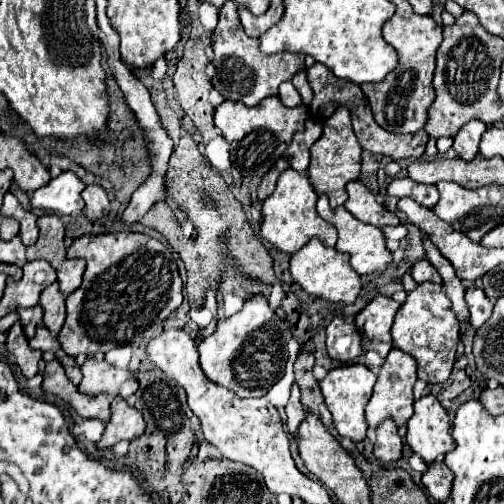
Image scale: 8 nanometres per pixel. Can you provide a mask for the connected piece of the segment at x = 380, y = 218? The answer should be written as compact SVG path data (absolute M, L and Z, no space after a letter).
M361 179L351 181L347 185L349 199L345 203L347 211L351 211L359 221L375 225L375 227L385 227L385 225L399 225L399 217L385 209L381 203L375 201L375 195L365 187Z

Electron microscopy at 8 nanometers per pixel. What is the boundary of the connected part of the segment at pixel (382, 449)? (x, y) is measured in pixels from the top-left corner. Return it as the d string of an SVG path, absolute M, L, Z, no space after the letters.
M385 419L377 427L375 457L383 465L393 465L401 457L401 437L397 433L397 425L393 419Z

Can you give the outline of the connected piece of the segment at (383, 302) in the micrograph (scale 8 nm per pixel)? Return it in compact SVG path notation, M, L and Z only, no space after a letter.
M379 295L355 319L357 329L365 335L367 343L373 345L373 351L377 351L381 357L387 357L387 353L393 349L391 323L399 307L401 303L393 301L391 297Z

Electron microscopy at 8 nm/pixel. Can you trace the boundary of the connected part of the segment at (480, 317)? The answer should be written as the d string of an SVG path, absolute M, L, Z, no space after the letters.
M469 287L467 289L467 305L469 305L469 321L475 329L479 329L493 313L493 303L487 299L481 287Z

